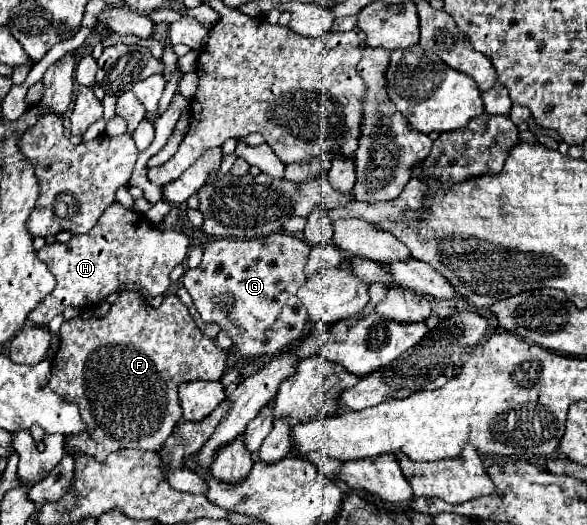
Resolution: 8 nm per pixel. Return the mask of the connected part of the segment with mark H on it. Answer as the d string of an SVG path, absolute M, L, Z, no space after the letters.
M111 203L97 225L85 235L73 235L67 243L51 243L37 251L37 257L55 275L55 289L29 313L35 325L47 325L55 315L61 315L67 307L91 311L105 297L119 291L121 285L137 285L149 297L163 295L171 285L169 273L175 265L183 263L189 251L189 239L185 233L161 231L145 215L125 209L121 203Z

